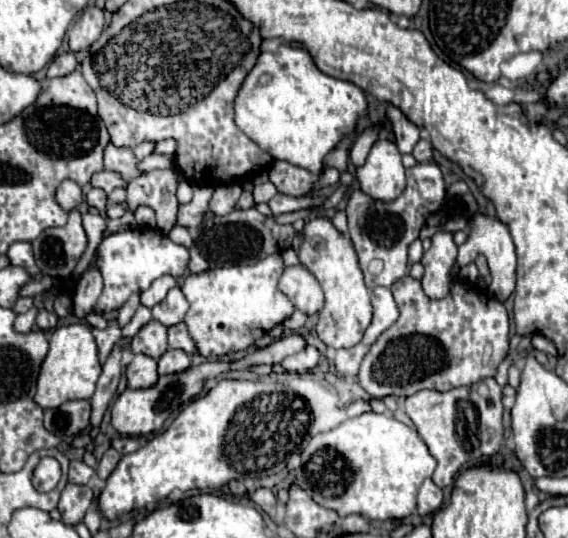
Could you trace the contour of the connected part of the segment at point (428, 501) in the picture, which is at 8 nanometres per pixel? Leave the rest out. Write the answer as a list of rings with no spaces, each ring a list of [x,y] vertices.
[[[425,480],[419,494],[417,494],[417,512],[421,516],[425,514],[431,514],[431,512],[437,512],[441,508],[441,502],[443,502],[443,492],[439,486],[433,484],[433,480]]]

